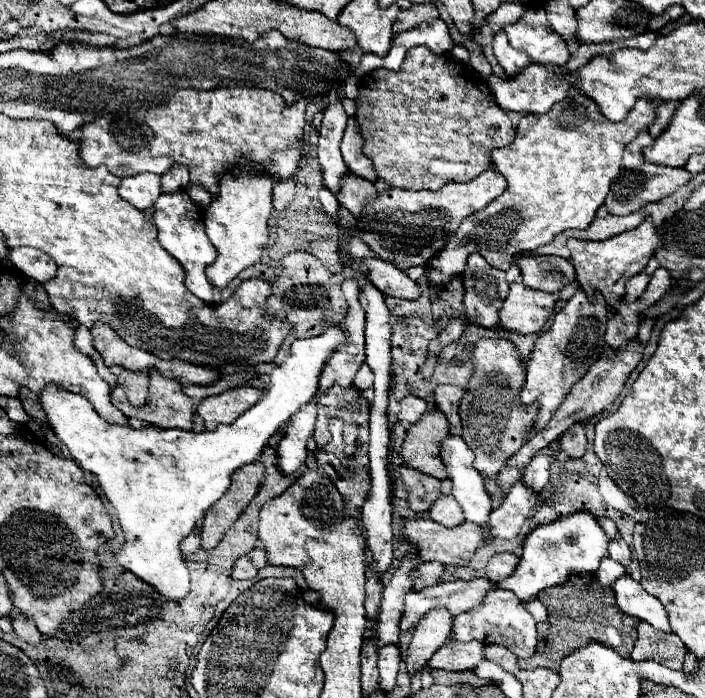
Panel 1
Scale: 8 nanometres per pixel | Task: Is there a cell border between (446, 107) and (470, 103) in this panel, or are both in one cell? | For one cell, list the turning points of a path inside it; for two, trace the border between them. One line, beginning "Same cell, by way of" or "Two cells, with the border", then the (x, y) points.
Same cell, by way of (459, 107)

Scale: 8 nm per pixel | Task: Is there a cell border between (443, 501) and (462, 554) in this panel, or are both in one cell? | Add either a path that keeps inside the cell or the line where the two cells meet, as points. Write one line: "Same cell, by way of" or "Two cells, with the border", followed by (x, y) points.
Two cells, with the border (427, 519), (433, 520), (434, 522), (437, 522), (438, 524), (445, 526), (446, 528), (460, 527), (460, 524), (463, 524), (465, 521)

